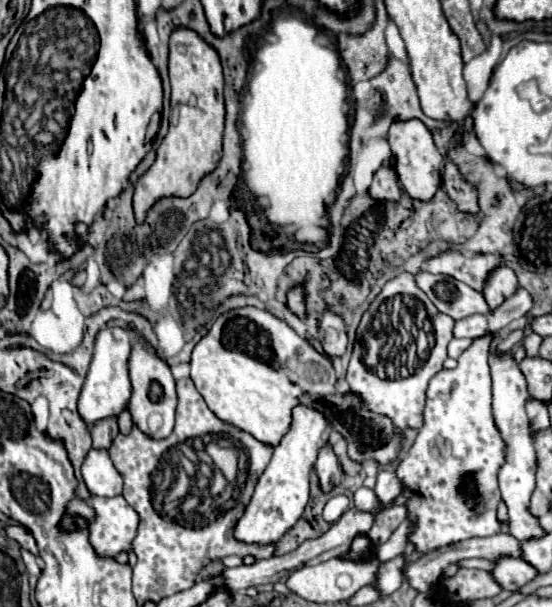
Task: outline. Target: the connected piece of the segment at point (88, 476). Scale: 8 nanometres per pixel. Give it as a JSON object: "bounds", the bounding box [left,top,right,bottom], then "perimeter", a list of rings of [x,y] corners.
{"bounds":[81,448,123,496],"perimeter":[[[91,448],[83,460],[81,476],[89,492],[95,496],[117,496],[123,490],[123,478],[115,470],[107,450]]]}

